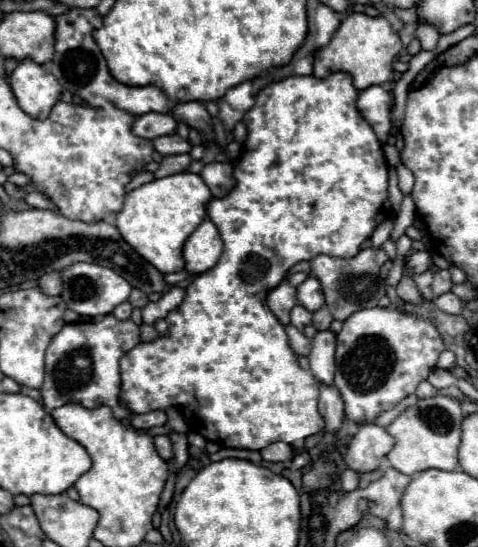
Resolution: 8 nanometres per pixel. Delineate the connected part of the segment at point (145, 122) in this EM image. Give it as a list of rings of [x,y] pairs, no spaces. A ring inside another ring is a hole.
[[[145,113],[135,119],[133,133],[143,139],[155,139],[161,135],[173,135],[177,119],[171,113]]]

